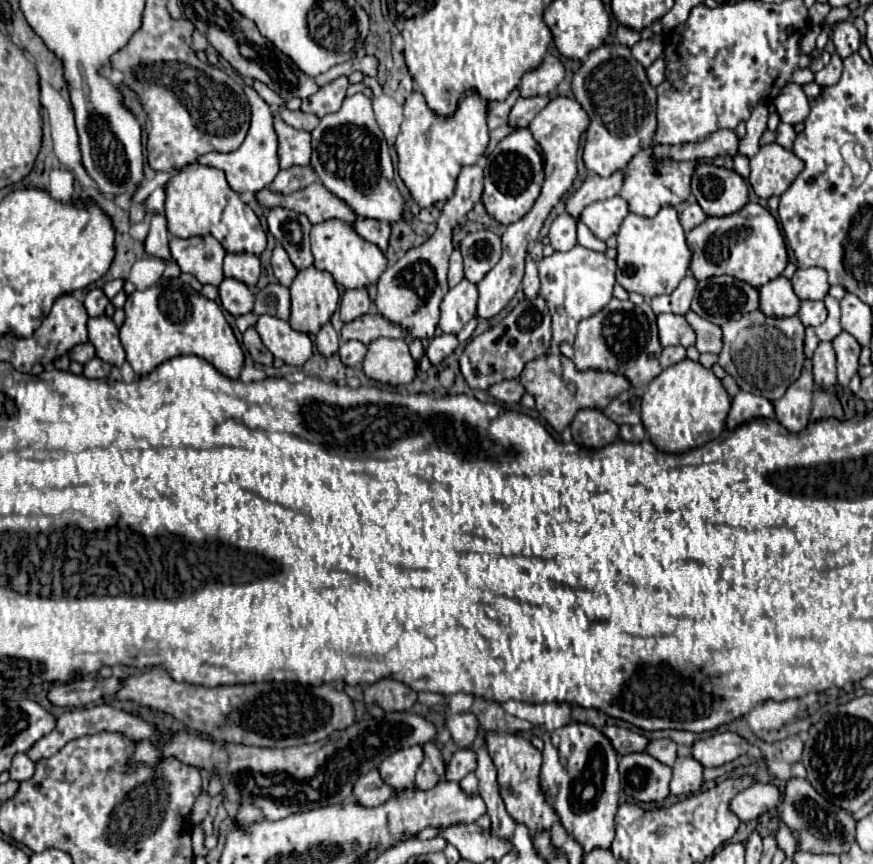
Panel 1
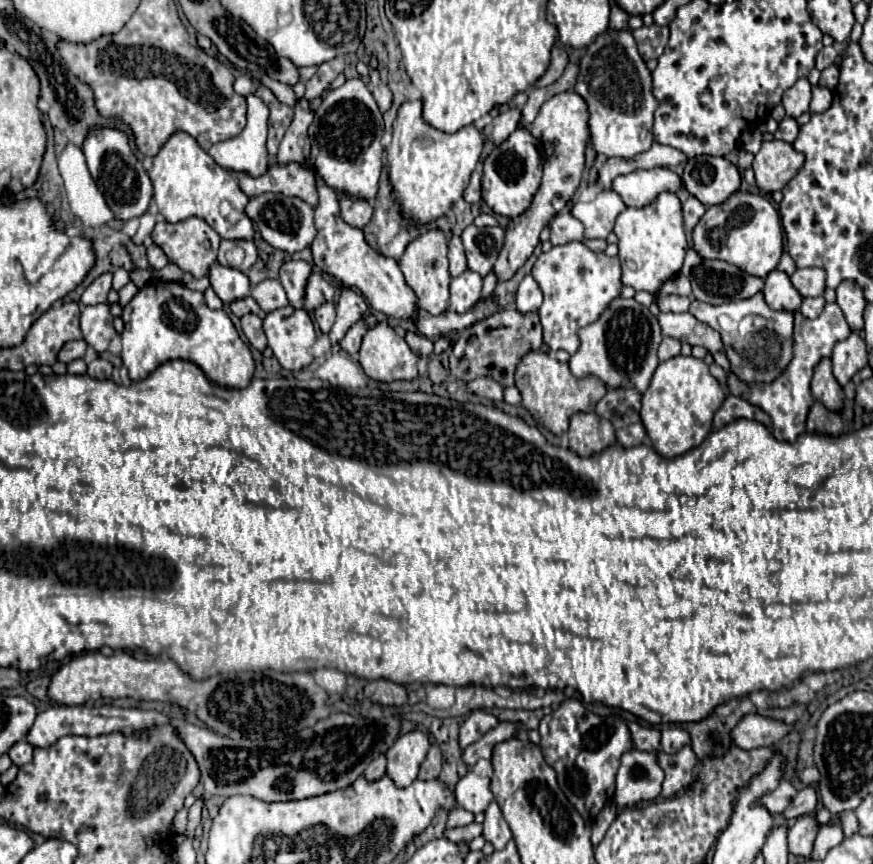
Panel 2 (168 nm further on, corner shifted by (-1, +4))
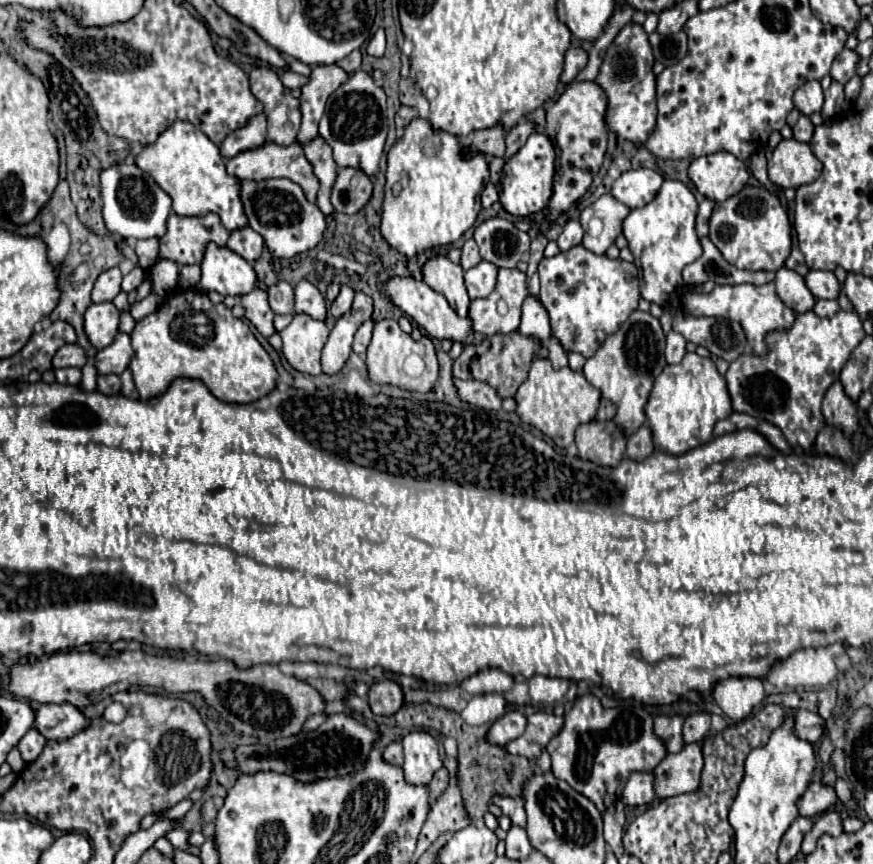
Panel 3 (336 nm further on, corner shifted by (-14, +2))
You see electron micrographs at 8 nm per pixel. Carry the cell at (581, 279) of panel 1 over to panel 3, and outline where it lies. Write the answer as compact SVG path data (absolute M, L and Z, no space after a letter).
M581 244L553 258L543 258L539 262L539 276L541 302L551 318L551 334L561 342L565 352L579 352L585 358L591 358L639 304L637 268L621 258L611 260L593 254Z

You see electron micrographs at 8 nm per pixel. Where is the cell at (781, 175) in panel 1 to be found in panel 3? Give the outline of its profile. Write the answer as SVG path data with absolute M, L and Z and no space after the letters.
M781 140L773 150L773 158L769 162L769 180L777 186L799 188L815 182L821 174L821 164L815 158L813 150L805 142L797 140Z

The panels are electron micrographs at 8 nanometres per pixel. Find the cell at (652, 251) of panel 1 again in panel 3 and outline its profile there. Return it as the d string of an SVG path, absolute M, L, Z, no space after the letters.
M663 180L657 196L643 208L635 208L623 220L623 234L641 272L641 296L647 302L663 306L683 286L681 270L701 256L701 244L695 232L697 200L679 180Z

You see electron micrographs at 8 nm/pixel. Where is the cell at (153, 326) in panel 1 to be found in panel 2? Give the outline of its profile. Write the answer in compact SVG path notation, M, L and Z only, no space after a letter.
M154 280L138 290L138 294L124 306L122 312L124 320L124 332L122 332L122 362L128 368L130 380L142 380L146 378L156 366L160 366L166 360L182 358L198 364L204 374L224 386L224 388L244 388L254 374L254 360L250 354L250 348L240 340L232 320L224 310L210 310L204 302L204 294L198 290L190 290L180 282L162 282Z

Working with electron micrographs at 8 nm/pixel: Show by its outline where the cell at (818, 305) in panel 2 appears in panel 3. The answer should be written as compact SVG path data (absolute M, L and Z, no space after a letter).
M817 300L813 306L813 312L821 318L827 318L827 316L833 316L839 312L839 304L837 304L837 300Z

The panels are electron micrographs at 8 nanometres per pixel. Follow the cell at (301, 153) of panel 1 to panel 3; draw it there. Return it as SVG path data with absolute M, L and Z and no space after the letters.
M253 68L249 72L249 84L253 96L263 104L267 116L267 138L283 146L295 142L301 122L299 100L281 84L273 68Z

